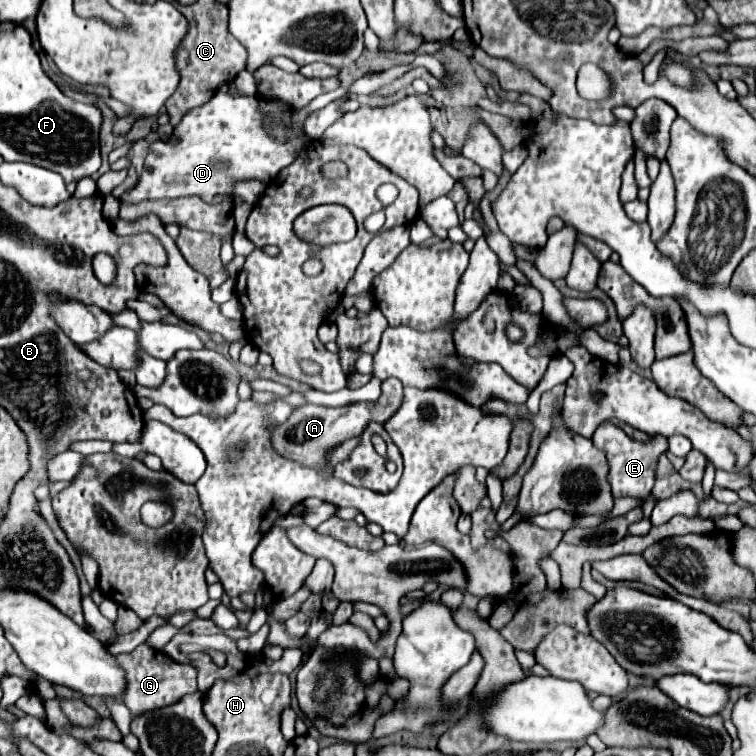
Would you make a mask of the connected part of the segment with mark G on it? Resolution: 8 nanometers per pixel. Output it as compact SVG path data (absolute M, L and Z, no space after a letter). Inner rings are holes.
M139 644L129 654L119 654L117 662L125 670L125 692L121 694L123 704L131 710L131 714L141 714L153 708L163 708L175 704L185 694L197 690L195 668L189 664L179 664L171 660L167 654L149 648L147 644Z

